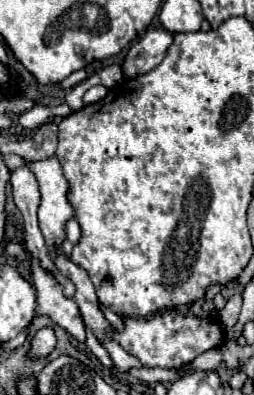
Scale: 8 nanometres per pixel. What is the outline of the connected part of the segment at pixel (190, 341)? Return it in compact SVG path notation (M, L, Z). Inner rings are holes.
M164 311L164 313L156 313L152 317L144 317L144 319L132 319L126 317L124 319L124 331L116 333L116 341L134 357L140 359L140 363L144 367L182 367L188 365L190 361L194 361L200 353L210 351L214 347L218 347L224 341L224 335L220 331L220 327L210 321L210 319L198 319L198 317L184 317L178 311Z

